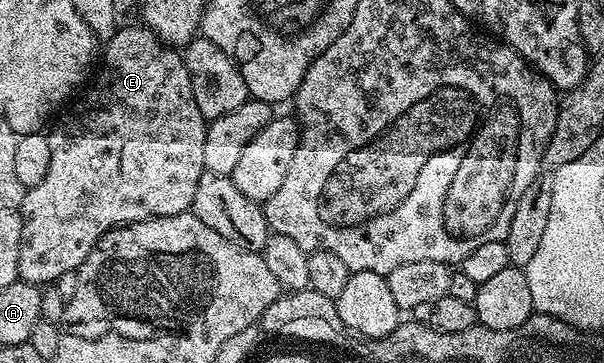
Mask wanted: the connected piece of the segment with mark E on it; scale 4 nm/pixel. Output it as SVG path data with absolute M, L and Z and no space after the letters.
M119 26L111 39L105 40L106 68L102 71L102 84L95 91L90 91L70 111L70 116L55 129L49 132L48 138L52 149L52 165L48 165L48 173L44 173L44 181L40 185L29 188L22 202L22 244L20 245L20 265L18 278L21 282L35 285L53 284L60 276L69 271L77 271L79 265L99 246L103 235L131 223L139 223L145 219L155 219L161 215L178 215L181 211L190 211L192 197L196 197L196 181L200 181L204 165L204 137L206 136L206 120L196 109L196 101L192 97L192 85L188 77L186 60L169 43L157 39L150 28Z

